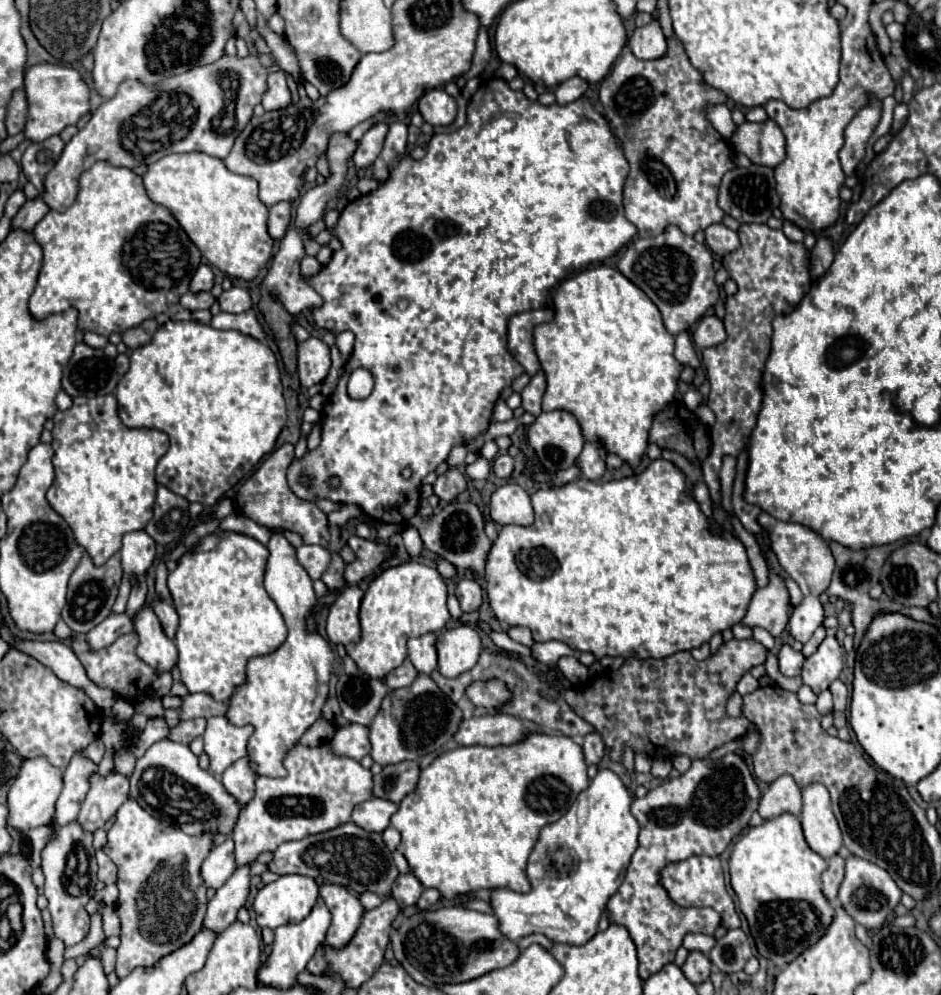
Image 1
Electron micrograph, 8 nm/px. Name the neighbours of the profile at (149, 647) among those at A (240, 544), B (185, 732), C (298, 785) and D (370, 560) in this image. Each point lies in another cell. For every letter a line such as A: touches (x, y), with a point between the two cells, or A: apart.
A: touches (177, 651)
B: apart
C: apart
D: apart

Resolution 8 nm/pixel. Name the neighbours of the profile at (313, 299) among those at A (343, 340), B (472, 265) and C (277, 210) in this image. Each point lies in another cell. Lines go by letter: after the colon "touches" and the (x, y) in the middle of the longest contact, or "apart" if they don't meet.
A: apart
B: touches (316, 292)
C: touches (286, 231)

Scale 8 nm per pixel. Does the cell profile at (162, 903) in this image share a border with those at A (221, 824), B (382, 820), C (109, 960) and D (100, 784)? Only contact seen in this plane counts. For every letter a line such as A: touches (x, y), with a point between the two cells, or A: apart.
A: touches (167, 821)
B: apart
C: touches (116, 959)
D: touches (122, 805)

